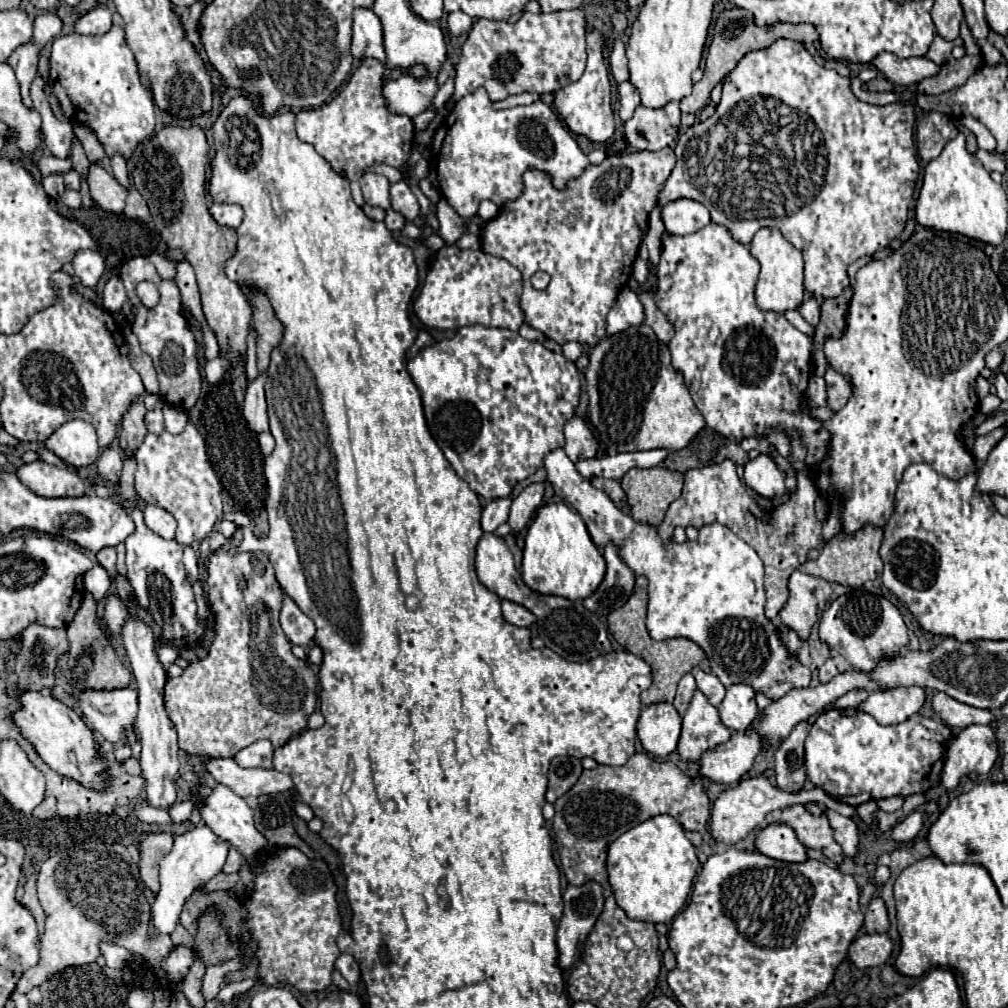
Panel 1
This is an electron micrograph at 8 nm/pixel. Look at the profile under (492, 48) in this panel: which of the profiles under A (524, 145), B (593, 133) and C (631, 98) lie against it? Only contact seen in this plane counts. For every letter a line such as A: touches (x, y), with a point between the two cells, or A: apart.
A: touches (473, 92)
B: touches (584, 67)
C: apart

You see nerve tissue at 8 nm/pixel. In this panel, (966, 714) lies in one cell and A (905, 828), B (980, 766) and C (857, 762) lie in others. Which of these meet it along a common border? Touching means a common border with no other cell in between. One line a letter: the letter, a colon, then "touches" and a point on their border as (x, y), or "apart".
A: apart
B: touches (975, 724)
C: touches (945, 722)

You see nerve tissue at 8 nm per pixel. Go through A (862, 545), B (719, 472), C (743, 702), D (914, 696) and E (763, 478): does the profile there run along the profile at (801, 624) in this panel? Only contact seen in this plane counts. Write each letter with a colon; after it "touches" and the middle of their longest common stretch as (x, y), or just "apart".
A: touches (815, 576)
B: touches (788, 594)
C: apart
D: apart
E: apart

